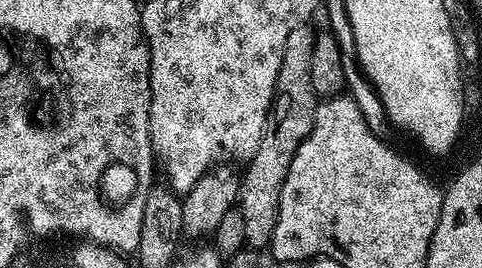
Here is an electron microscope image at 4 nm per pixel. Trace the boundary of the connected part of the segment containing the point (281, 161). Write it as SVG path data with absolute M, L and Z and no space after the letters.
M308 23L300 24L291 34L287 34L287 42L283 46L283 62L279 66L277 89L273 92L273 107L269 110L269 121L265 127L263 138L259 142L259 150L244 165L245 172L241 176L241 194L239 197L239 212L241 208L241 228L245 231L246 245L261 250L268 245L273 237L275 222L279 218L279 194L283 194L283 182L291 170L291 158L295 158L295 150L311 134L315 122L315 110L319 97L311 82L311 54L315 50L315 32L309 29Z

